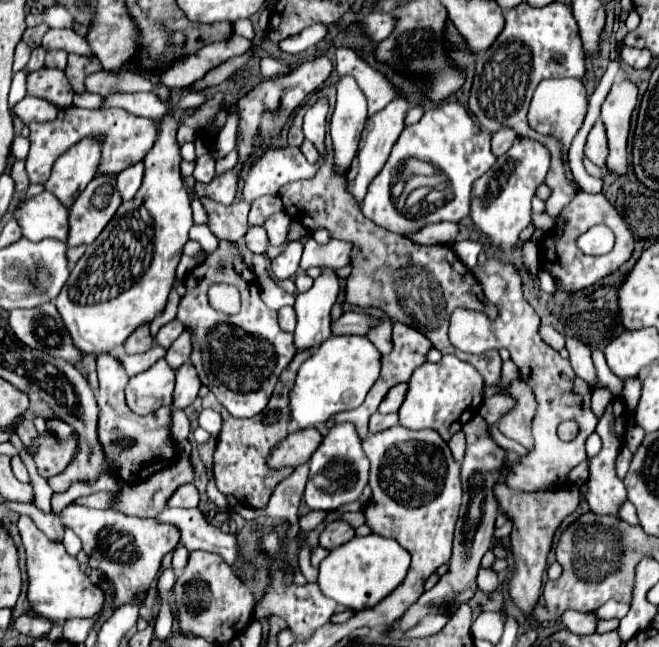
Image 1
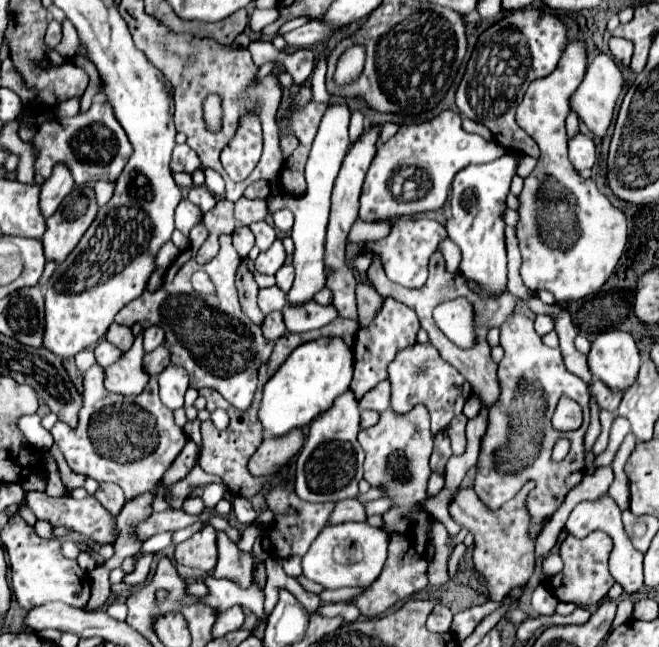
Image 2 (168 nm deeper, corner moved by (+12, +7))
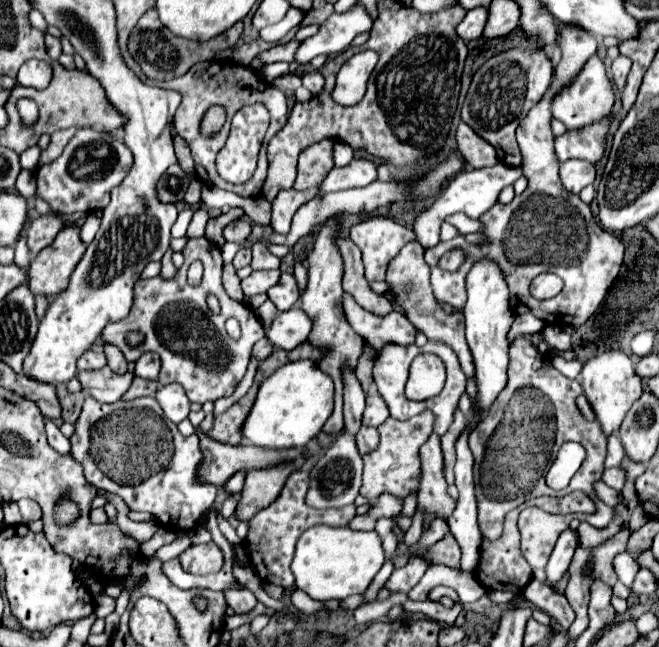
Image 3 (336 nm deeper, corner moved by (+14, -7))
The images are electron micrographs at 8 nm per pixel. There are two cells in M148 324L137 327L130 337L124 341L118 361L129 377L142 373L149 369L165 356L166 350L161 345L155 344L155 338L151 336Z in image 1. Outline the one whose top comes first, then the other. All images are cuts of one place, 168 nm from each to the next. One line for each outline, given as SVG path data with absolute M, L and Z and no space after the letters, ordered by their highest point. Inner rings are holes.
M142 324L137 327L130 337L124 341L121 351L127 354L145 353L152 348L155 338L151 336L148 324Z
M153 344L152 348L148 349L145 353L140 354L127 354L120 352L117 355L118 361L122 364L124 371L129 377L142 373L145 369L149 369L165 356L166 350L161 345Z

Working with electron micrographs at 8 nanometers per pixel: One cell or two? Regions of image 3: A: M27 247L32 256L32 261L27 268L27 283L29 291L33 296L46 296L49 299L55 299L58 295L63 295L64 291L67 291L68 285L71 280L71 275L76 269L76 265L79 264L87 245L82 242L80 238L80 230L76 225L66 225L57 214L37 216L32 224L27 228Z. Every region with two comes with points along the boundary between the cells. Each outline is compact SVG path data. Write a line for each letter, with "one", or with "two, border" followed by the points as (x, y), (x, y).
A: two, border (65, 224), (53, 241), (33, 257)

